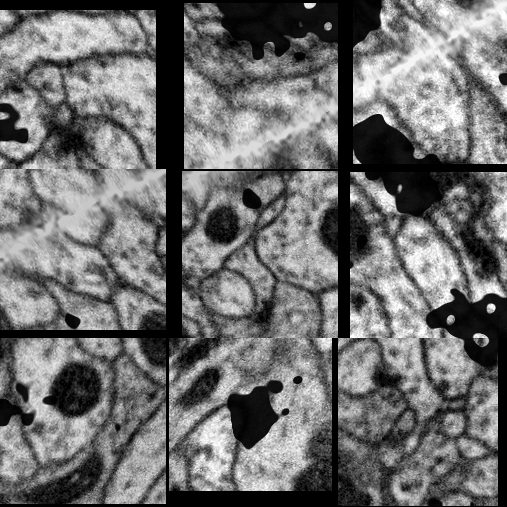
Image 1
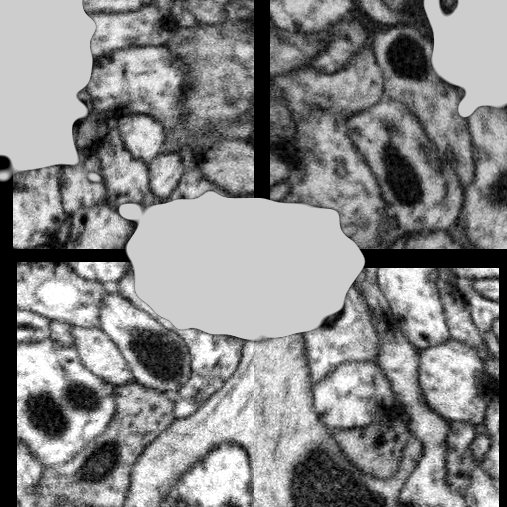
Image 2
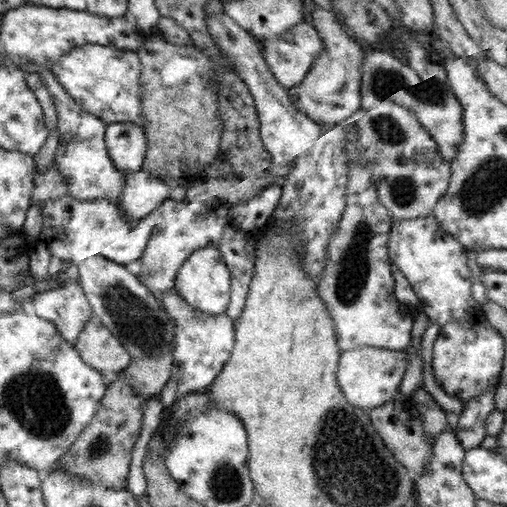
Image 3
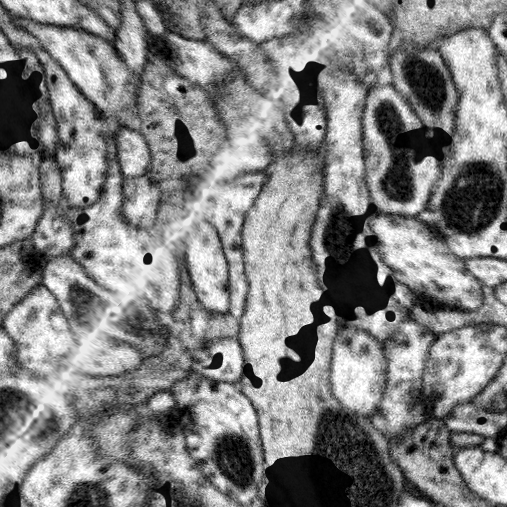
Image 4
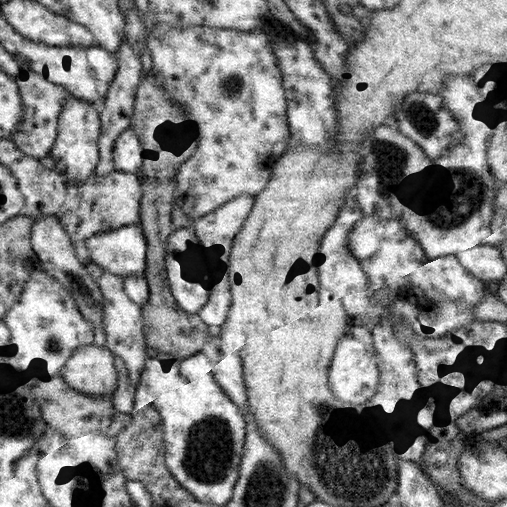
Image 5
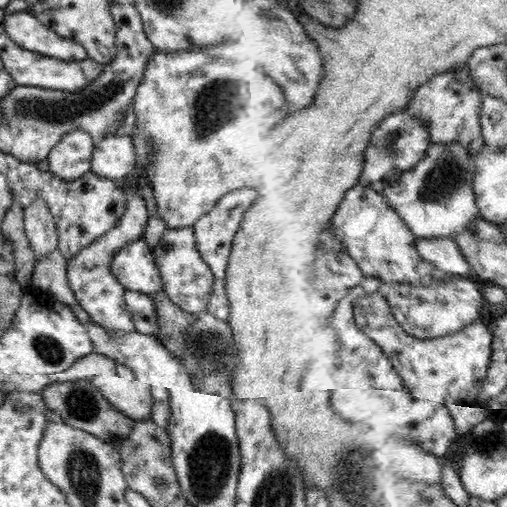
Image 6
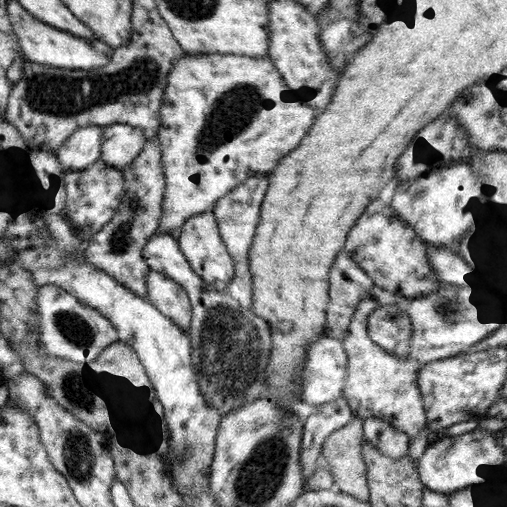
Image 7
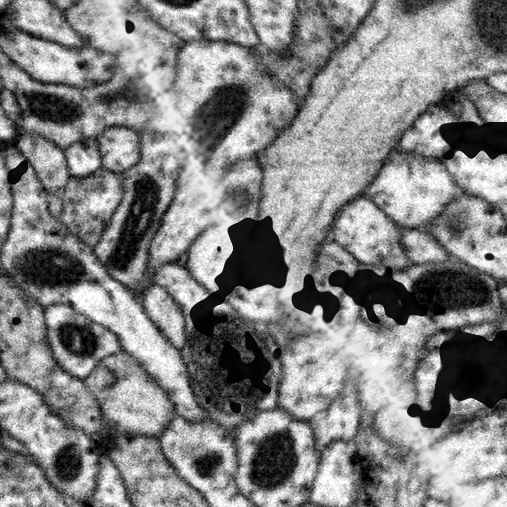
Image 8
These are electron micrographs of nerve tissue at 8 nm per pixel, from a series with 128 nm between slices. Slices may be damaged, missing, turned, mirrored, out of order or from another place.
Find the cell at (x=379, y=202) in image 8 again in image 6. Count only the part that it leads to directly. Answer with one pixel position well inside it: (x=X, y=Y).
(x=435, y=199)

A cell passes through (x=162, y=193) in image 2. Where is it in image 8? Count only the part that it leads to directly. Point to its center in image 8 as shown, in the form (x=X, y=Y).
(x=89, y=201)

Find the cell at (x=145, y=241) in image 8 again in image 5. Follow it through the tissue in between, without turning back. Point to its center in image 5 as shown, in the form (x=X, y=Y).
(x=123, y=327)

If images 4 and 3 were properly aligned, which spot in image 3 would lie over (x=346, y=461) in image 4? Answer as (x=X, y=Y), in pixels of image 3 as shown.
(x=346, y=448)

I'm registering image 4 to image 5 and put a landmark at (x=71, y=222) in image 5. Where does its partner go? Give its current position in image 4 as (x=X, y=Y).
(x=76, y=236)

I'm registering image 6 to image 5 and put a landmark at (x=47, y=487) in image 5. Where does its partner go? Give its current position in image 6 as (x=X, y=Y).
(x=47, y=486)

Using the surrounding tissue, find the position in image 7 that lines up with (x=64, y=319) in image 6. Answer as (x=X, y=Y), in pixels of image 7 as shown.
(x=83, y=299)

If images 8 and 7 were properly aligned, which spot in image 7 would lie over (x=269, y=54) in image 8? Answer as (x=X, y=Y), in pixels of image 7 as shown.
(x=282, y=74)

